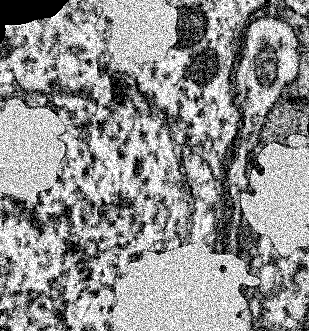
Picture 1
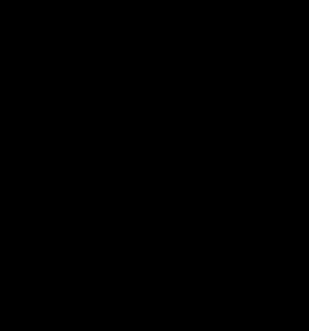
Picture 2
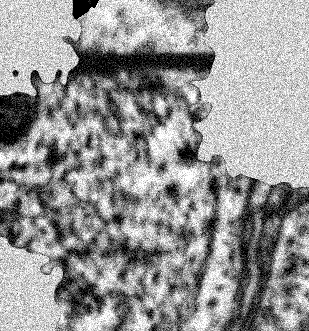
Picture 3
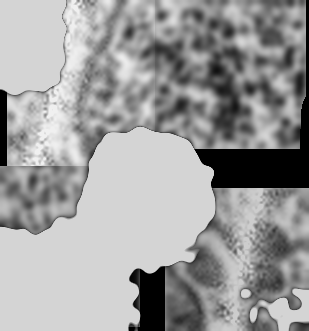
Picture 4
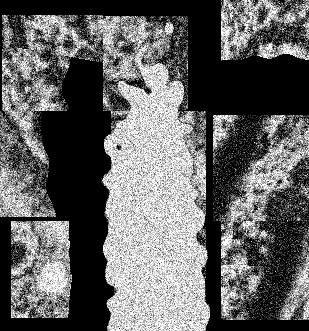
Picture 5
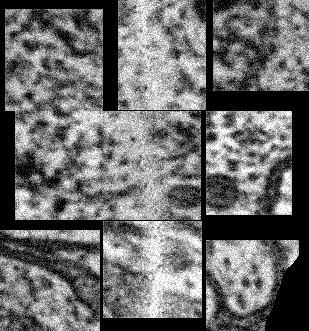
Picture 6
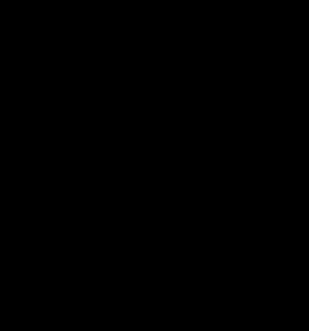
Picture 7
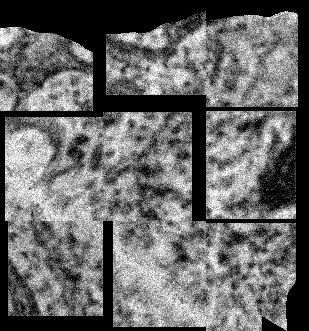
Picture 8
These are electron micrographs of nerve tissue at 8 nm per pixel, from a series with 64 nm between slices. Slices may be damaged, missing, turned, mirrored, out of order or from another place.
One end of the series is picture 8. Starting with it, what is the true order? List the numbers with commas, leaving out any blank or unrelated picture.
8, 6, 5, 4, 3, 1

